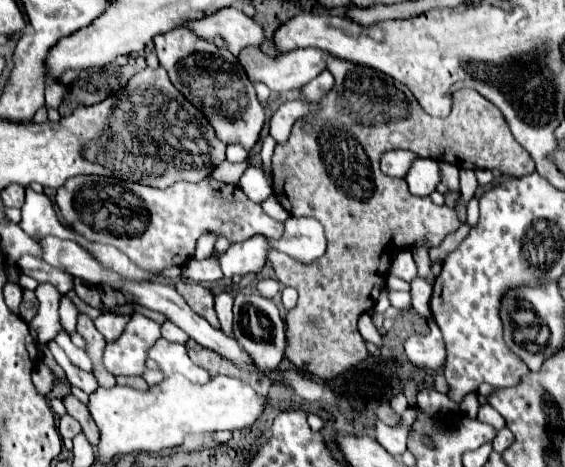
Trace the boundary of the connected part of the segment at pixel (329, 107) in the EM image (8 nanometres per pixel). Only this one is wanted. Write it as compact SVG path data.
M330 54L328 70L334 76L332 90L318 100L316 112L294 122L286 146L276 146L272 156L274 196L292 216L316 218L324 226L328 248L322 258L310 264L298 262L278 250L270 250L268 254L268 262L272 264L278 282L298 290L298 304L286 314L286 358L294 366L324 380L344 374L368 356L364 340L356 328L356 320L362 312L376 306L380 288L386 284L388 262L394 258L394 254L404 250L408 244L420 244L422 238L428 238L430 246L438 246L460 226L460 220L450 206L436 206L429 196L414 198L406 188L406 180L396 180L382 174L378 162L384 152L404 148L420 154L422 158L442 160L460 168L498 168L506 176L526 176L534 172L534 160L514 140L502 112L474 90L456 90L452 96L450 116L432 118L422 112L422 106L418 106L418 100L404 84L378 70L352 64Z

